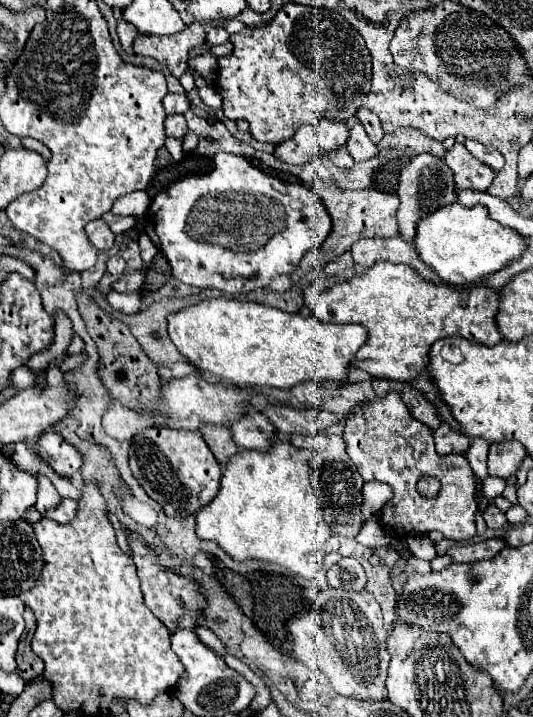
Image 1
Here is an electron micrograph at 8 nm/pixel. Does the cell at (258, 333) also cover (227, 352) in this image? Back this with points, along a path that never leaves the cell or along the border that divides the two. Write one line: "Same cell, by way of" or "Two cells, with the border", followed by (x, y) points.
Same cell, by way of (242, 343)

